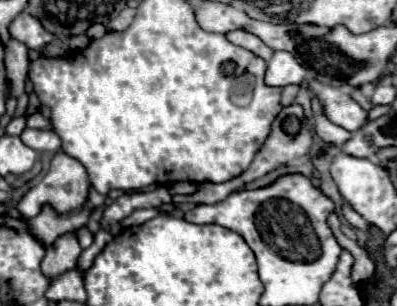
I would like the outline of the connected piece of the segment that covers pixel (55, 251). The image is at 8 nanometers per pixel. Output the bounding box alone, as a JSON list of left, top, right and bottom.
[42,234,82,280]

